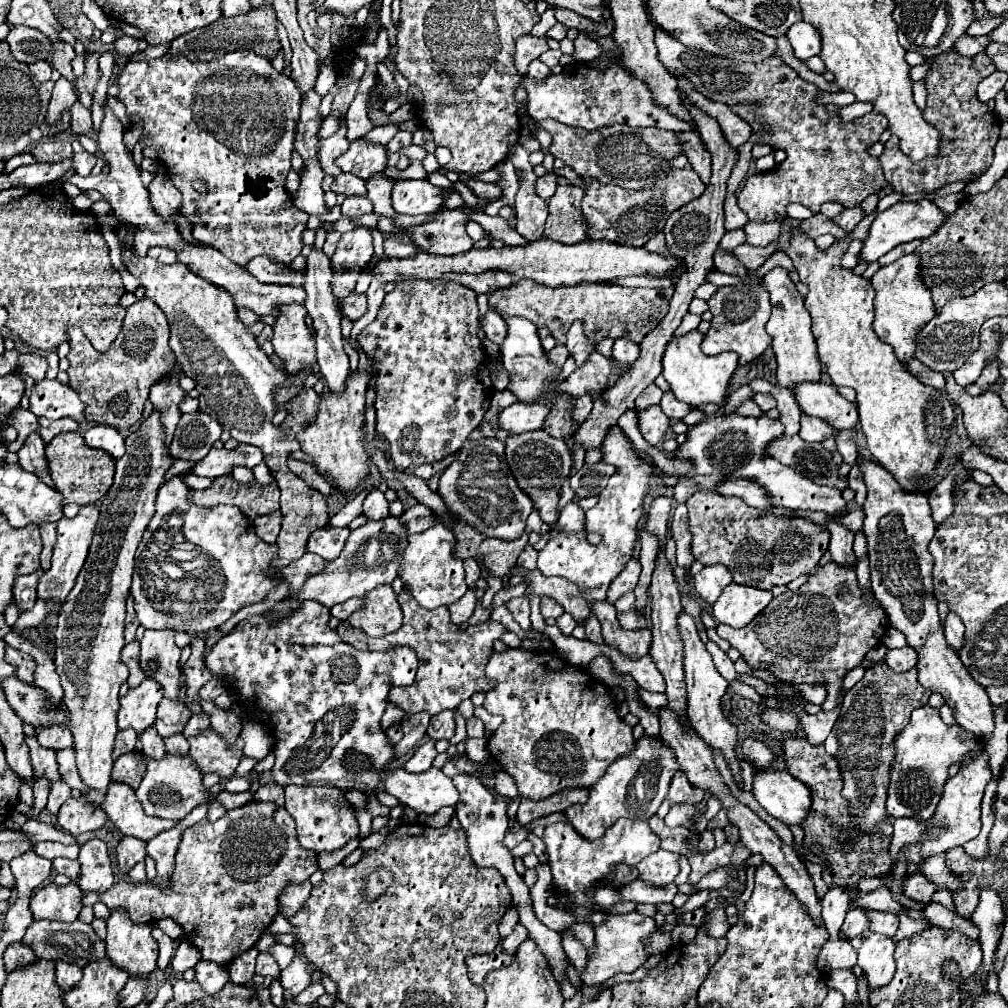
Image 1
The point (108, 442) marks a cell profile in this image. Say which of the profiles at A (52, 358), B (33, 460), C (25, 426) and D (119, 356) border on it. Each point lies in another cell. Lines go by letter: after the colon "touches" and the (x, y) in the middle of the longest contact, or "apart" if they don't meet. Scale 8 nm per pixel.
A: apart
B: apart
C: apart
D: touches (106, 425)

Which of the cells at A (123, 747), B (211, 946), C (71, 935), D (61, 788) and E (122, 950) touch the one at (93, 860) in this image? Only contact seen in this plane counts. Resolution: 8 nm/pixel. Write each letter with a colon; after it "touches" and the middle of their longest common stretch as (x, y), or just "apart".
A: apart
B: touches (99, 891)
C: apart
D: apart
E: apart

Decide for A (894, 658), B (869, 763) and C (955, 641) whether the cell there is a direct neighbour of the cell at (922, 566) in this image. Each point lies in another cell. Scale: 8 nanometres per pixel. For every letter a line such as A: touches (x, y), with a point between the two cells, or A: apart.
A: touches (916, 651)
B: touches (920, 682)
C: touches (947, 643)

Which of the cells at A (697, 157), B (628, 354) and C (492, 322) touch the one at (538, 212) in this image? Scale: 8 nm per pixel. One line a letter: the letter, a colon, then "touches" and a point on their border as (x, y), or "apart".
A: apart
B: apart
C: apart

